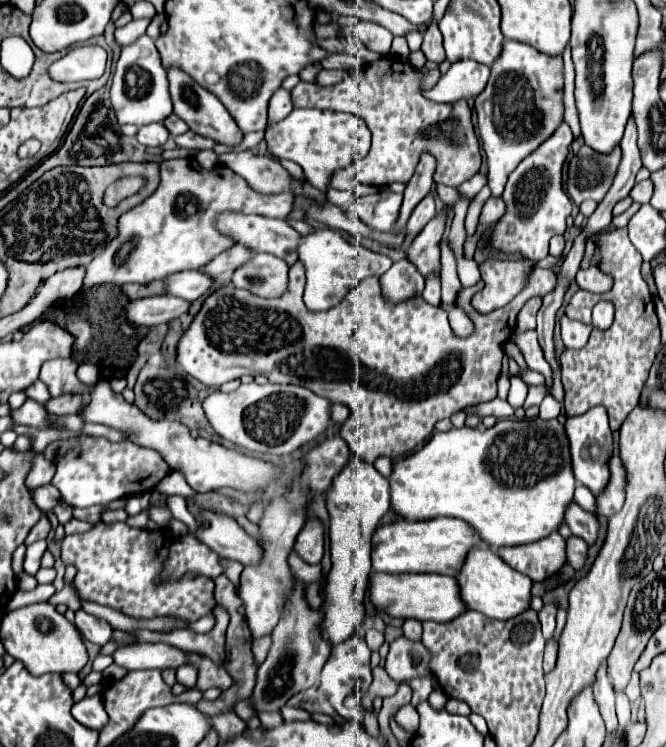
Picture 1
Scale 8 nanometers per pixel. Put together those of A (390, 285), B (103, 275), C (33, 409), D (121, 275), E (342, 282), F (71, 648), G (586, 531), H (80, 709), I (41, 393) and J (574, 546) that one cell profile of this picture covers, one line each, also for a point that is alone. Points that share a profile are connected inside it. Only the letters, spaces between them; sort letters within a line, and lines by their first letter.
A
B D
C
E
F
G
H
I
J

